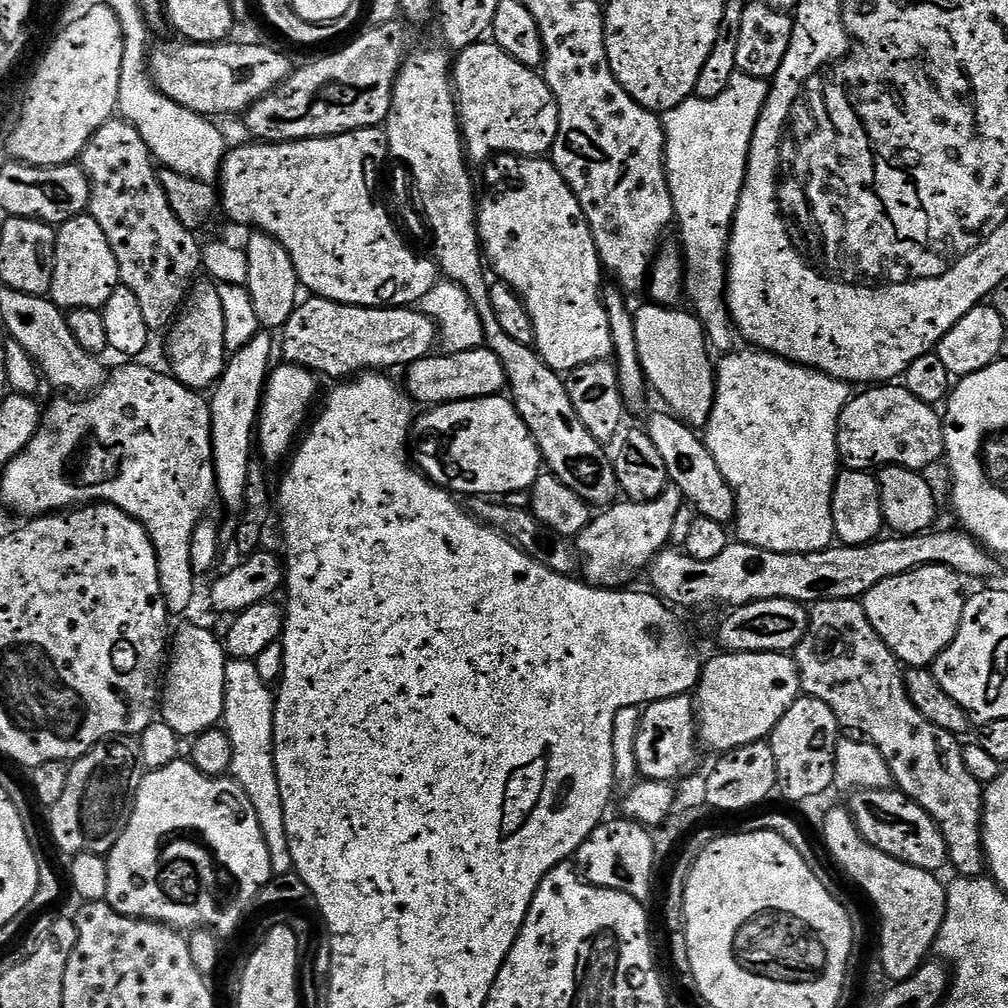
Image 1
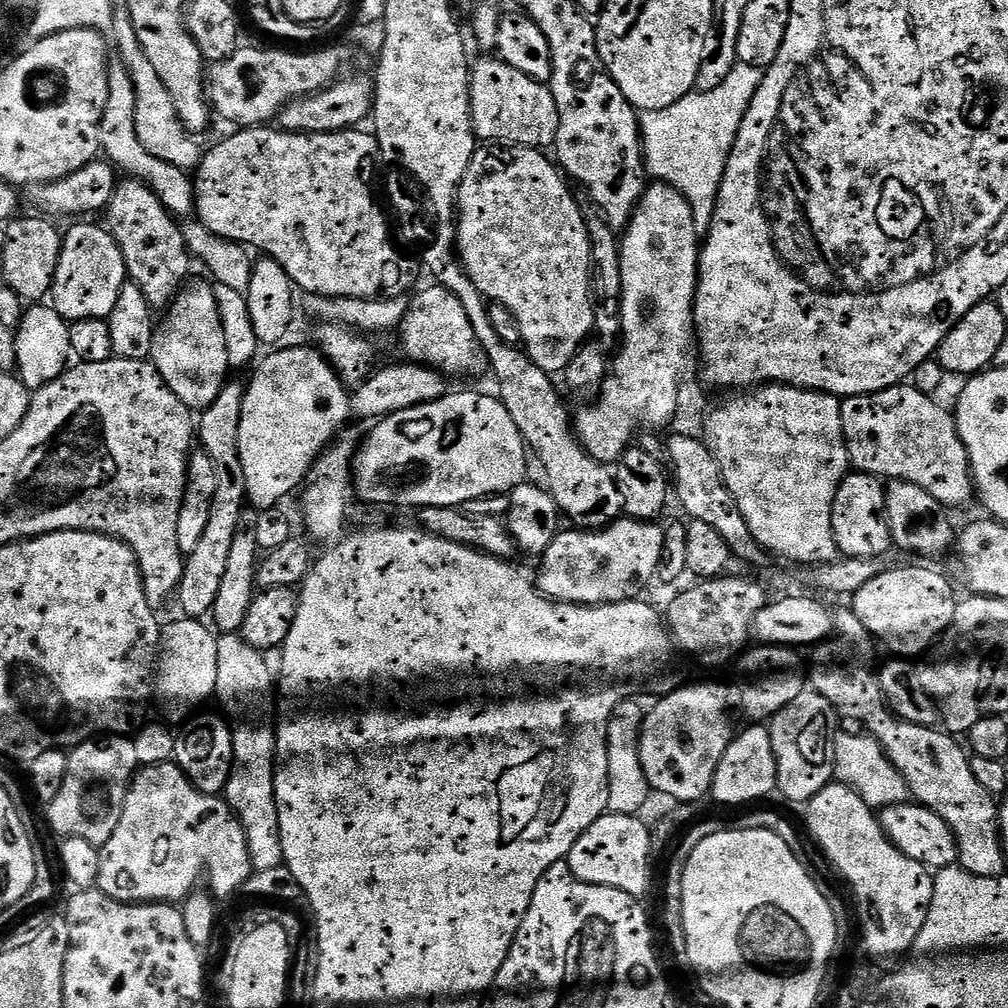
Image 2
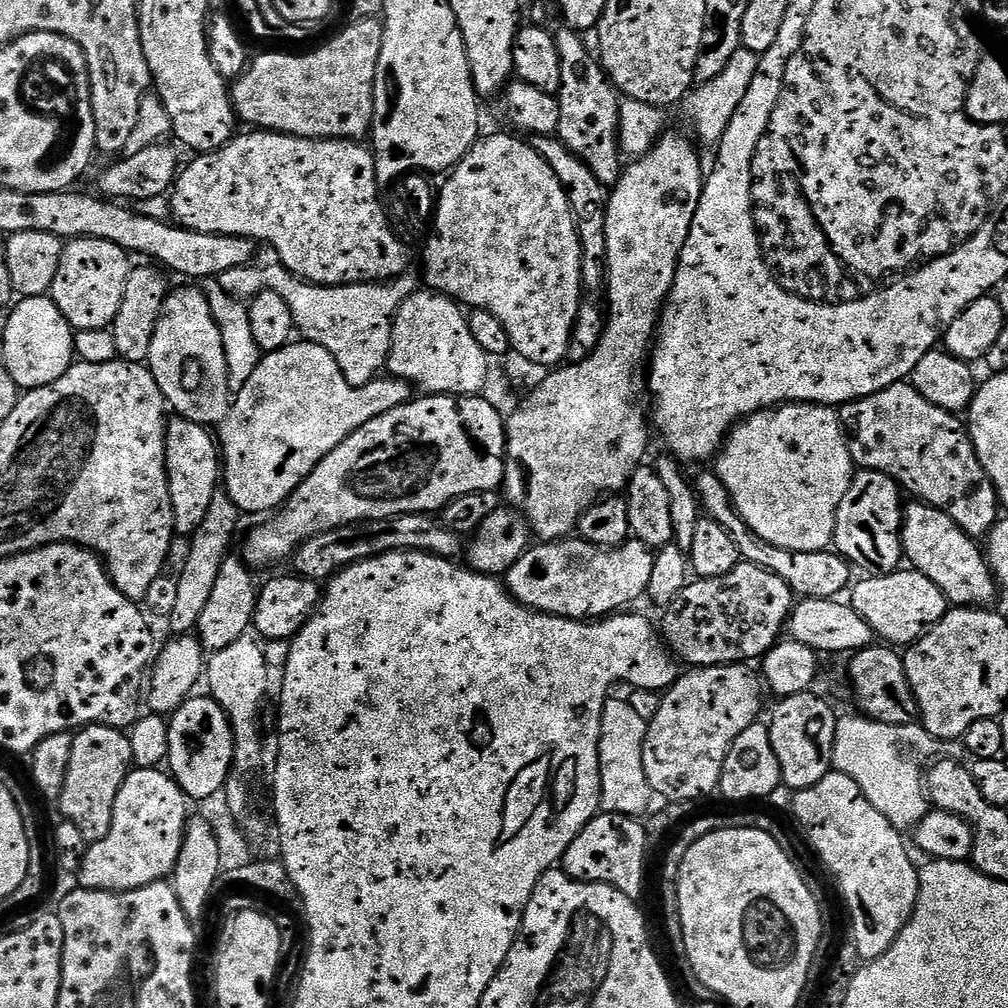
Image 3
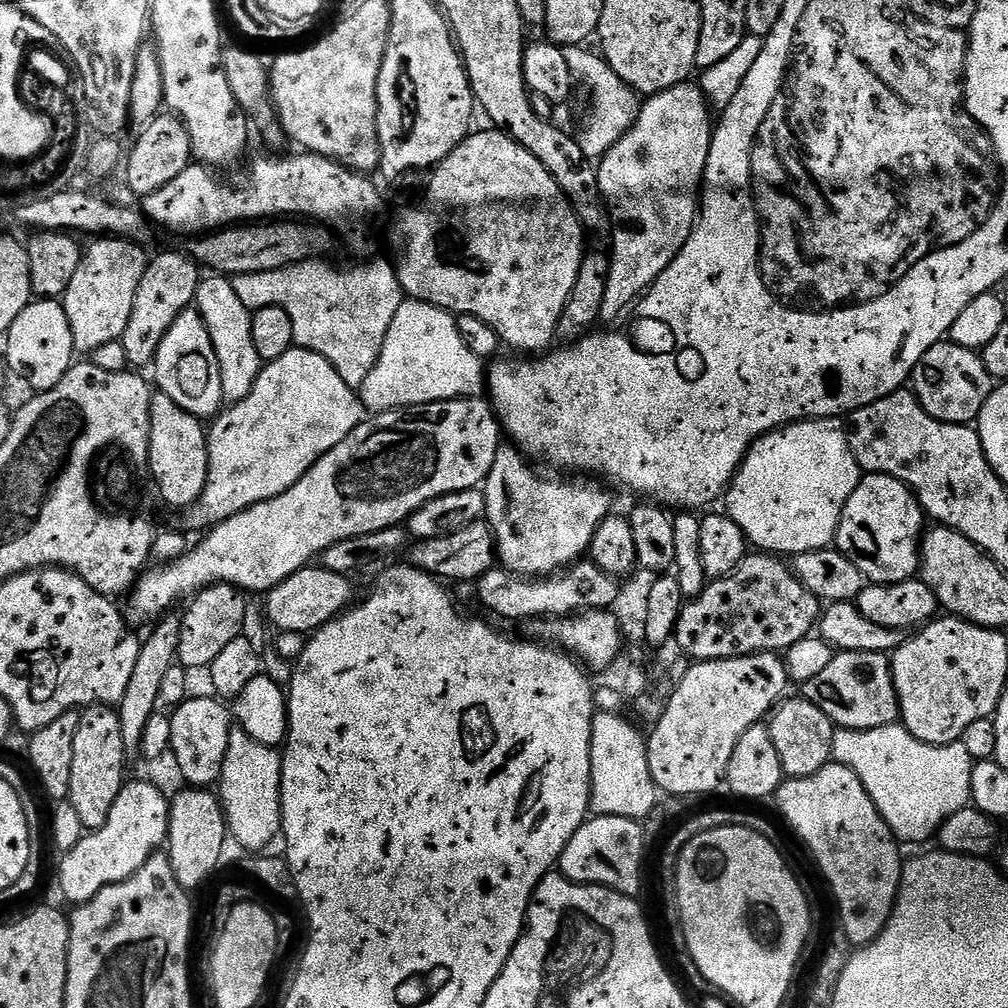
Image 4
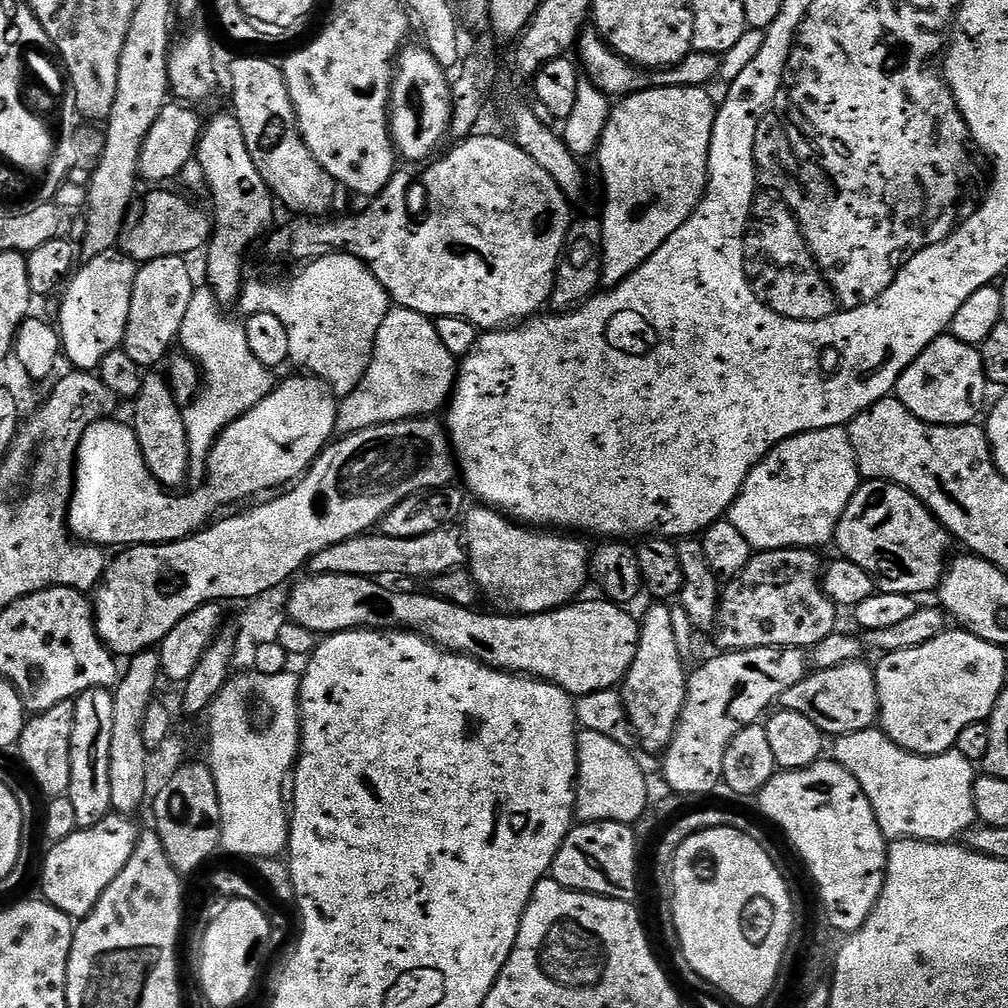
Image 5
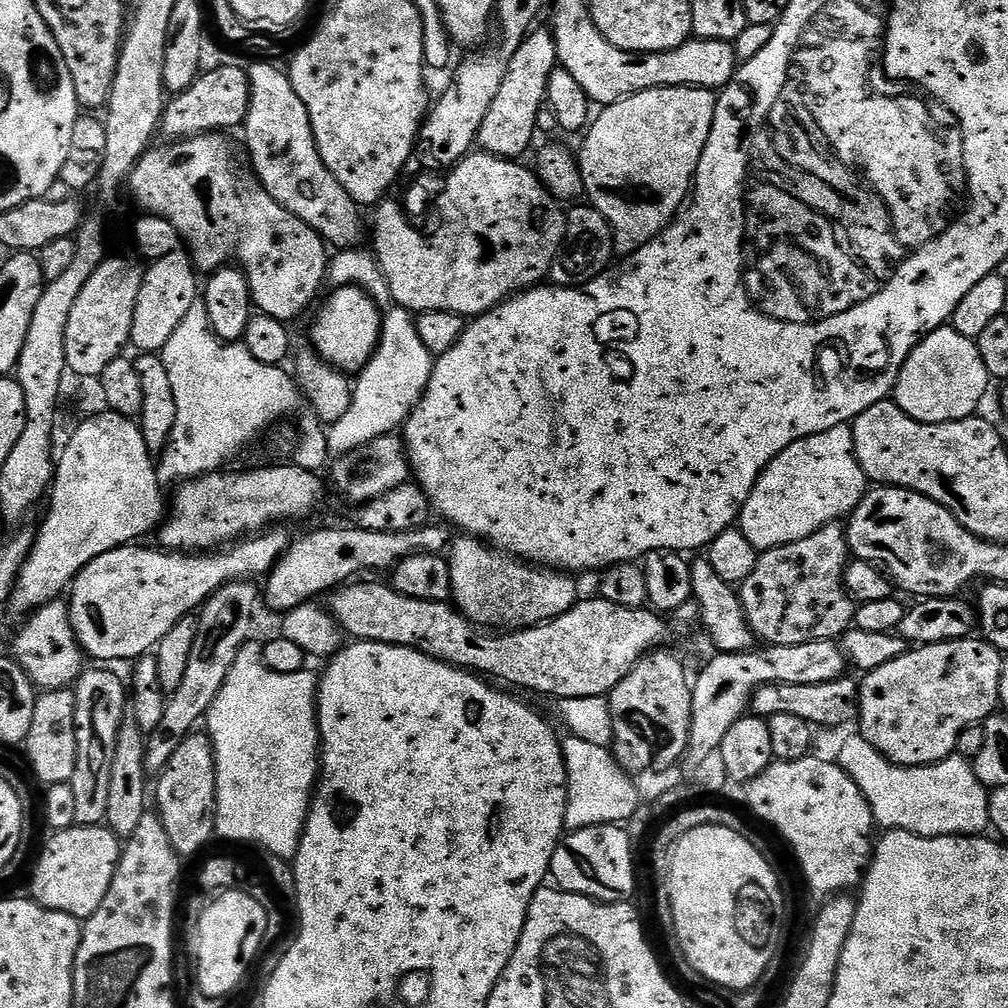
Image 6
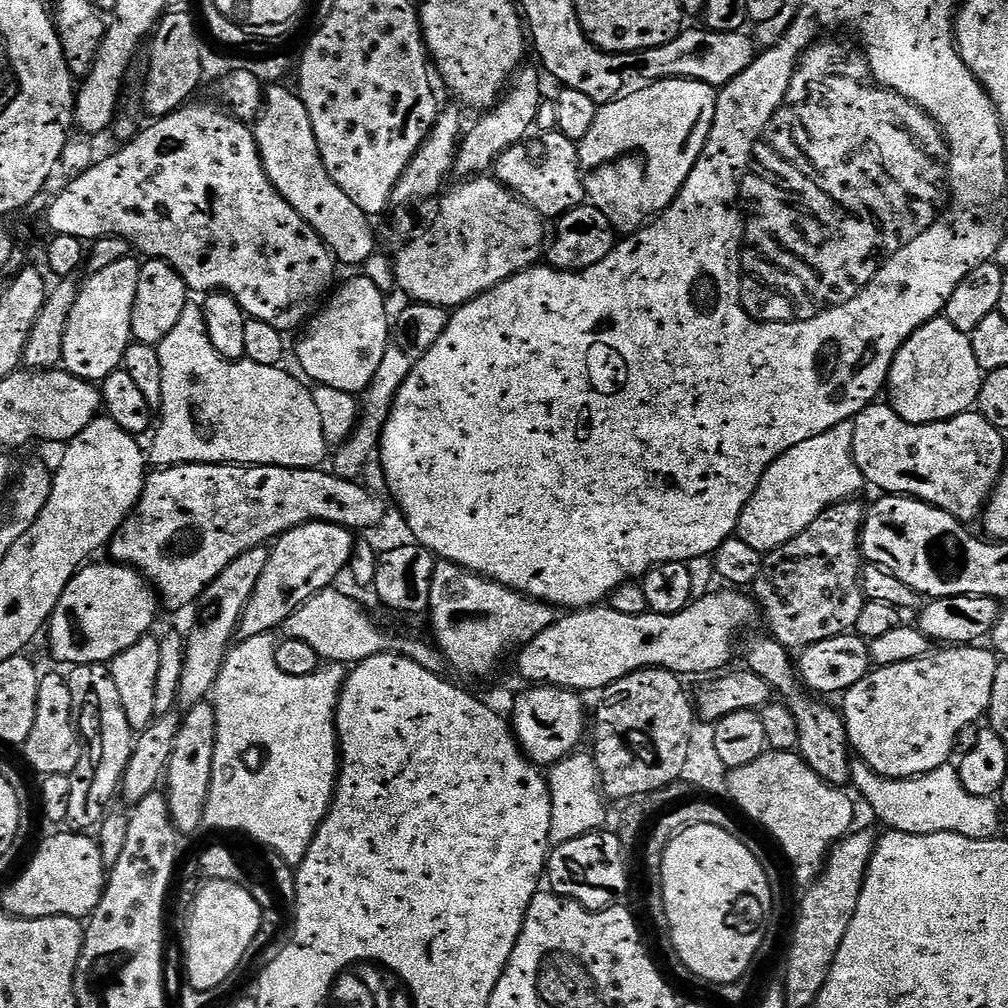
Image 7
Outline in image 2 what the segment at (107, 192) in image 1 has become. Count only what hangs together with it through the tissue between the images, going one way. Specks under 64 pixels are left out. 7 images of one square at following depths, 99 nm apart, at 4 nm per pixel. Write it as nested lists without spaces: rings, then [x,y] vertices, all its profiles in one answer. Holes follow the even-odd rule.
[[[124,178],[117,183],[106,209],[107,216],[106,227],[122,250],[128,280],[142,290],[149,308],[167,309],[189,279],[188,267],[194,264],[181,225],[172,213],[164,209],[151,190],[135,178]]]

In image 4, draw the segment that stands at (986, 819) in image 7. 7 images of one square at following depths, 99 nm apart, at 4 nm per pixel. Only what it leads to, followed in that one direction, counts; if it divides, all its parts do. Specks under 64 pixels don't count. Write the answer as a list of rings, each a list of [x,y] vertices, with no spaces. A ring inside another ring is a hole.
[[[903,723],[887,724],[881,728],[874,730],[850,730],[849,728],[836,728],[832,734],[832,760],[837,764],[846,766],[850,770],[854,770],[854,774],[858,774],[858,778],[862,782],[862,786],[866,790],[866,794],[870,794],[870,798],[874,802],[874,806],[880,811],[880,816],[886,823],[888,829],[892,831],[892,835],[897,841],[908,844],[920,844],[923,840],[928,840],[939,833],[941,826],[952,814],[958,814],[958,810],[969,807],[972,799],[972,791],[970,790],[970,774],[972,773],[972,765],[974,761],[970,758],[970,754],[966,754],[966,746],[962,746],[959,742],[955,744],[926,744],[921,740],[914,738],[912,734],[906,731]]]

